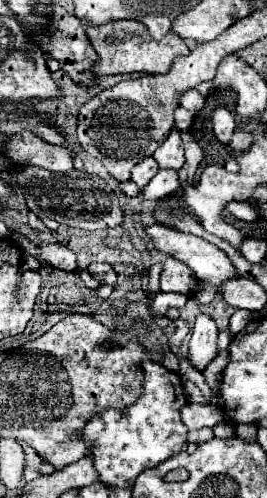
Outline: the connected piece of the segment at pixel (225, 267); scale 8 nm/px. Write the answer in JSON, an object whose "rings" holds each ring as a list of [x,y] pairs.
{"rings":[[[150,224],[144,228],[144,232],[156,250],[184,262],[196,274],[196,278],[226,282],[226,278],[232,278],[236,274],[236,268],[230,264],[228,256],[204,238],[176,232],[160,224]]]}

